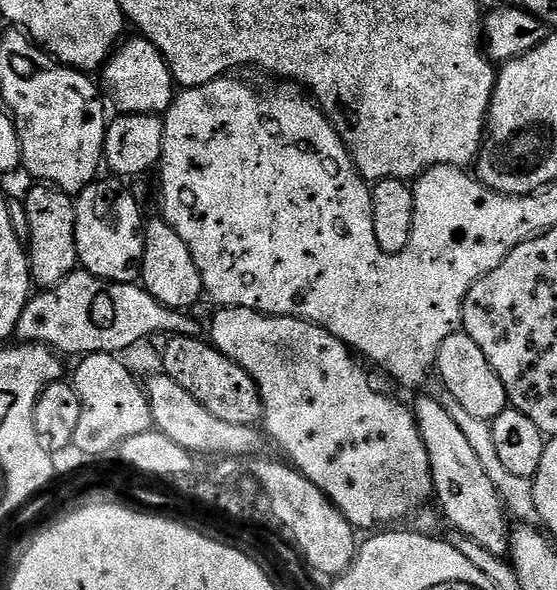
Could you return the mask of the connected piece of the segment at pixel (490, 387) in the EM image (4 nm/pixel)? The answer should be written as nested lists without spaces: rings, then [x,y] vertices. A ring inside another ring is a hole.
[[[464,332],[448,336],[448,340],[440,344],[436,374],[437,377],[442,377],[442,382],[446,385],[445,393],[456,396],[460,408],[476,416],[476,420],[491,423],[496,416],[500,416],[500,412],[508,409],[504,384],[500,376],[496,376],[492,364],[488,364],[488,356],[480,352],[480,344],[476,344],[476,340],[472,340],[472,336]]]

